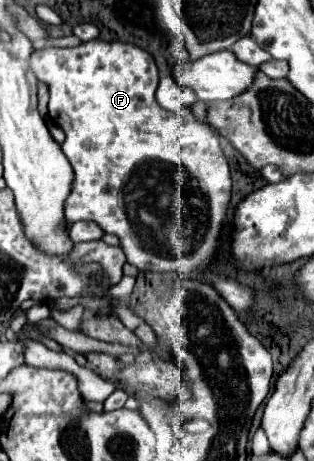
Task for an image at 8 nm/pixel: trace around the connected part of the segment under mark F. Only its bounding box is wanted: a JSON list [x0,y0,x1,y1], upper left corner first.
[30,39,230,273]

